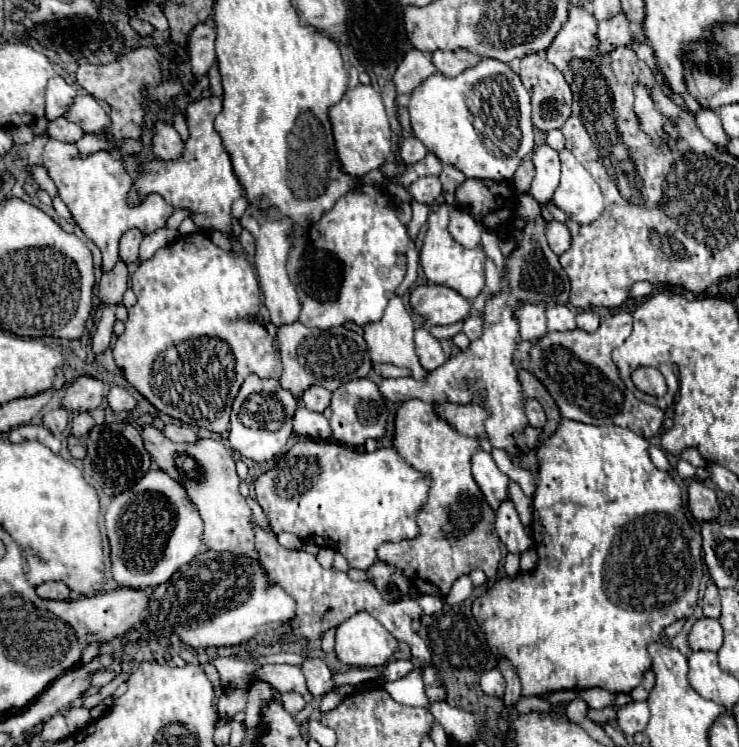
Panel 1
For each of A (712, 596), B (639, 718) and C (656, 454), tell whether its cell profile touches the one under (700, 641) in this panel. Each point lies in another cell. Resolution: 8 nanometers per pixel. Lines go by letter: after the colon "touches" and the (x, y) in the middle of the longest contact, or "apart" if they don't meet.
A: touches (710, 617)
B: apart
C: apart

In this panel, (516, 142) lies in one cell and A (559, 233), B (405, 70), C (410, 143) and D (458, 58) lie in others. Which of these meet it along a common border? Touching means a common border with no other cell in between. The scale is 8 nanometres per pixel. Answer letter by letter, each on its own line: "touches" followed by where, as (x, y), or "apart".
A: apart
B: touches (422, 81)
C: touches (420, 141)
D: touches (460, 73)

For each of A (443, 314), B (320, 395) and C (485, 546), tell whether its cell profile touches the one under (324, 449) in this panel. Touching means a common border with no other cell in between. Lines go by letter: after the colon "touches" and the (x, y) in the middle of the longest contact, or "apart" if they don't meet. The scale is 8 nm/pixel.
A: apart
B: apart
C: touches (418, 511)

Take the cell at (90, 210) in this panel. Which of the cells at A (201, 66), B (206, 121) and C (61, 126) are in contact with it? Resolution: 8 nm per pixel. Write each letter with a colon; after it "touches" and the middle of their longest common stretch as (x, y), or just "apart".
A: apart
B: touches (146, 197)
C: touches (61, 140)

